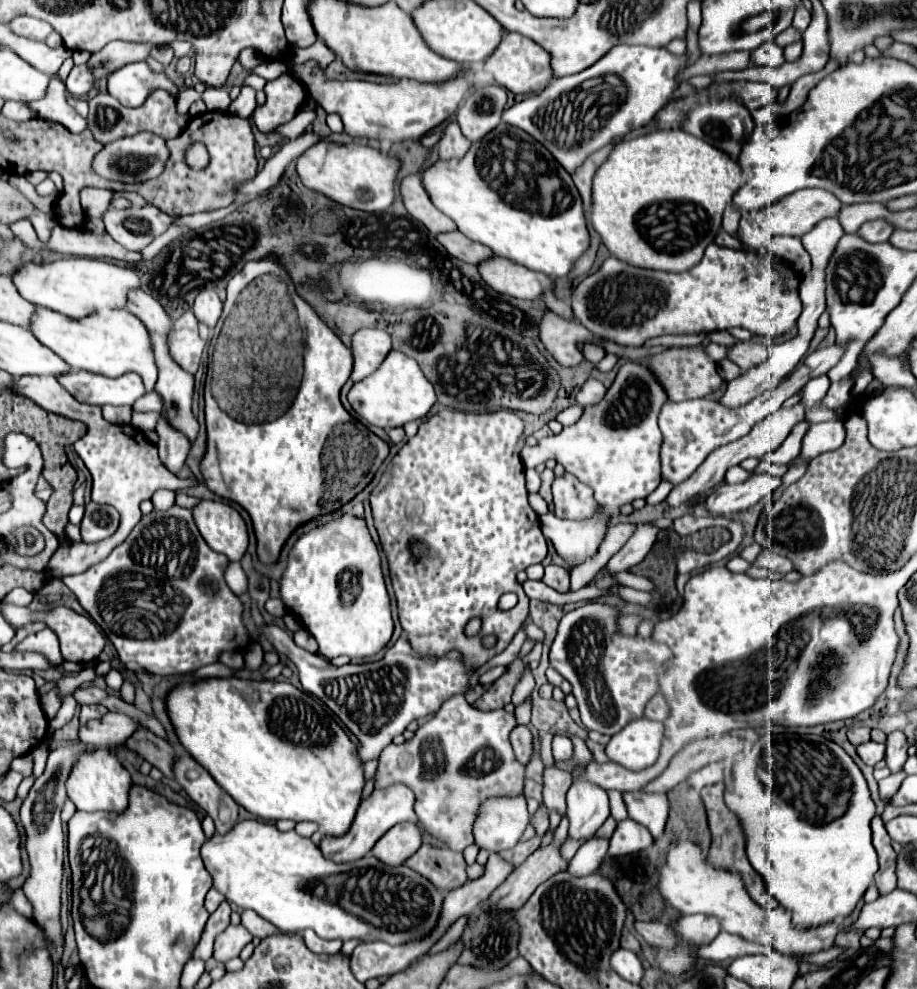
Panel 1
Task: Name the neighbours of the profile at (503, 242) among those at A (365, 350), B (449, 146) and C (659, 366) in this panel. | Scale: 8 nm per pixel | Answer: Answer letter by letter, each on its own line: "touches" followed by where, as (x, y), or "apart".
A: apart
B: touches (457, 158)
C: apart

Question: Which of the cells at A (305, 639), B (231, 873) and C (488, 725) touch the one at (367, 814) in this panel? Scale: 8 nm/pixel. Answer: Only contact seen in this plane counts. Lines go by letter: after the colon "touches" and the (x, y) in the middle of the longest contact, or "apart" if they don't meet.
A: apart
B: touches (334, 860)
C: touches (410, 789)

